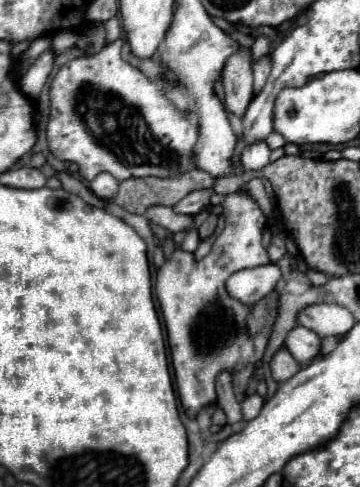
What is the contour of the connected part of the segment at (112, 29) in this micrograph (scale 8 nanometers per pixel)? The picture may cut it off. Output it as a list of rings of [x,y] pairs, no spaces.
[[[118,17],[108,19],[108,21],[104,23],[104,27],[106,27],[106,39],[108,39],[108,41],[114,41],[114,39],[118,39],[118,37],[122,35],[122,29],[120,29],[120,19],[118,19]]]

